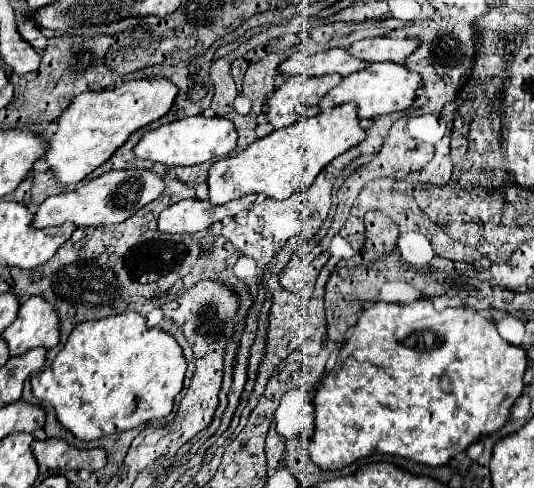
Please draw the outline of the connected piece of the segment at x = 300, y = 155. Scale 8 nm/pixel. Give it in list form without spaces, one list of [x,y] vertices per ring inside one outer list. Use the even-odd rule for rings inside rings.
[[[343,103],[329,111],[321,111],[311,119],[295,121],[289,127],[257,139],[235,157],[215,161],[209,169],[209,201],[213,205],[225,205],[249,193],[267,195],[271,199],[287,199],[295,191],[309,189],[325,165],[363,139],[365,129],[359,123],[357,105],[353,103]]]

